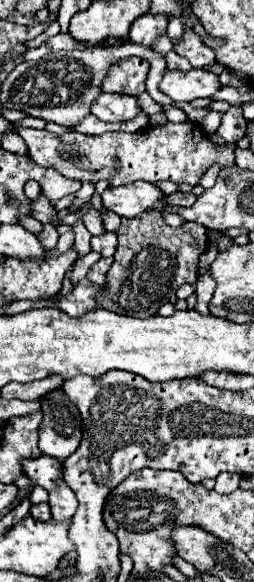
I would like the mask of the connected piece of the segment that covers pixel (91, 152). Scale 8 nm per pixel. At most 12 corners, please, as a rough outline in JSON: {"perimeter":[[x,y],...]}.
{"perimeter":[[190,120],[134,134],[18,128],[38,166],[96,184],[196,186],[234,166]]}

